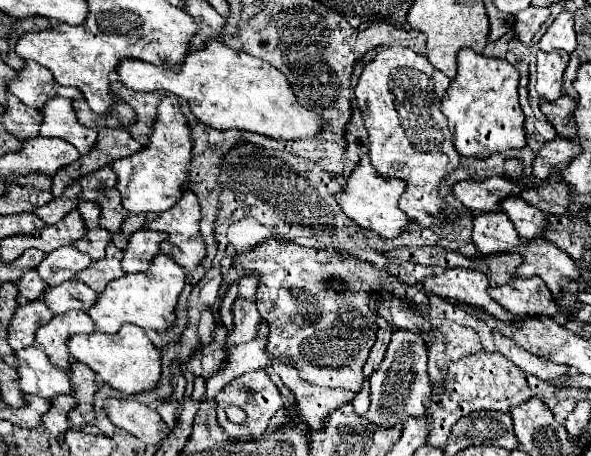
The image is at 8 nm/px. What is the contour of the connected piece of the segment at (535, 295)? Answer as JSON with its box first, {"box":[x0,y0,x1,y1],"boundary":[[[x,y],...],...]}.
{"box":[488,277,558,315],"boundary":[[[514,277],[506,285],[488,287],[488,295],[514,315],[556,315],[558,307],[540,277]]]}

